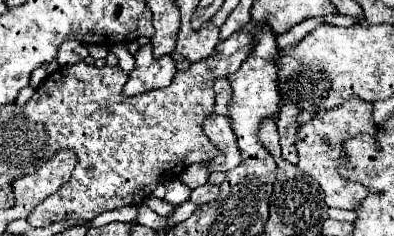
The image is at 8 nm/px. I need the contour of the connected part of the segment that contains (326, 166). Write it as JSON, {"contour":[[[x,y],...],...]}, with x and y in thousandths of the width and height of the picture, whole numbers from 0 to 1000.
{"contour":[[[893,403],[888,419],[878,419],[863,453],[832,462],[832,470],[812,470],[797,504],[787,504],[782,521],[761,530],[761,555],[751,572],[751,631],[756,631],[756,716],[761,733],[792,742],[812,792],[827,818],[827,869],[832,877],[858,877],[858,886],[909,886],[914,860],[924,852],[924,835],[934,826],[934,801],[919,775],[898,775],[883,767],[863,742],[858,708],[863,708],[863,674],[873,657],[873,606],[904,572],[954,572],[959,538],[944,513],[944,462],[949,445],[934,428],[919,428],[914,411]]]}

